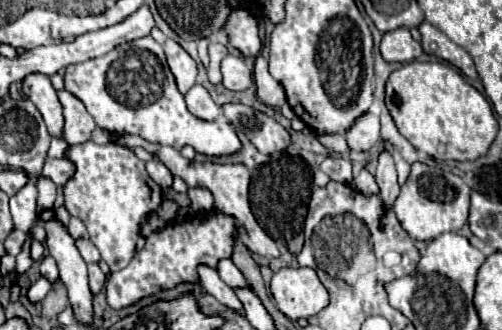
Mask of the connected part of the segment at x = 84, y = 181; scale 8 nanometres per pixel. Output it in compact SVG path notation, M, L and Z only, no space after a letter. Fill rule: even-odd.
M87 140L85 144L69 146L65 158L75 164L75 174L69 182L77 182L75 192L73 188L65 188L67 210L71 210L71 216L85 222L93 244L99 248L101 258L111 272L125 268L135 256L141 222L149 212L155 212L161 206L161 186L147 174L145 162L139 160L131 148L115 142L101 146Z

